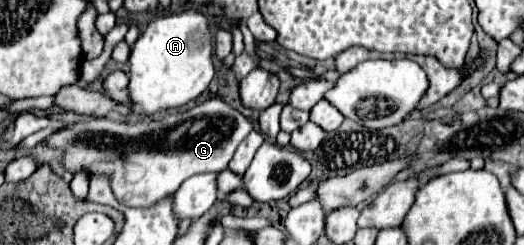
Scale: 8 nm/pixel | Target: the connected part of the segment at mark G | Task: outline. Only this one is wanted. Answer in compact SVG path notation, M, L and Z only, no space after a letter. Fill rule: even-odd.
M209 99L193 109L187 109L179 115L171 113L163 119L143 119L143 121L111 121L111 119L91 119L85 123L73 123L63 131L57 131L49 137L49 145L63 151L65 167L75 173L85 169L89 173L109 173L111 189L117 199L131 207L149 207L165 195L177 191L185 179L205 171L225 171L239 143L253 131L253 123L233 109L223 99Z

